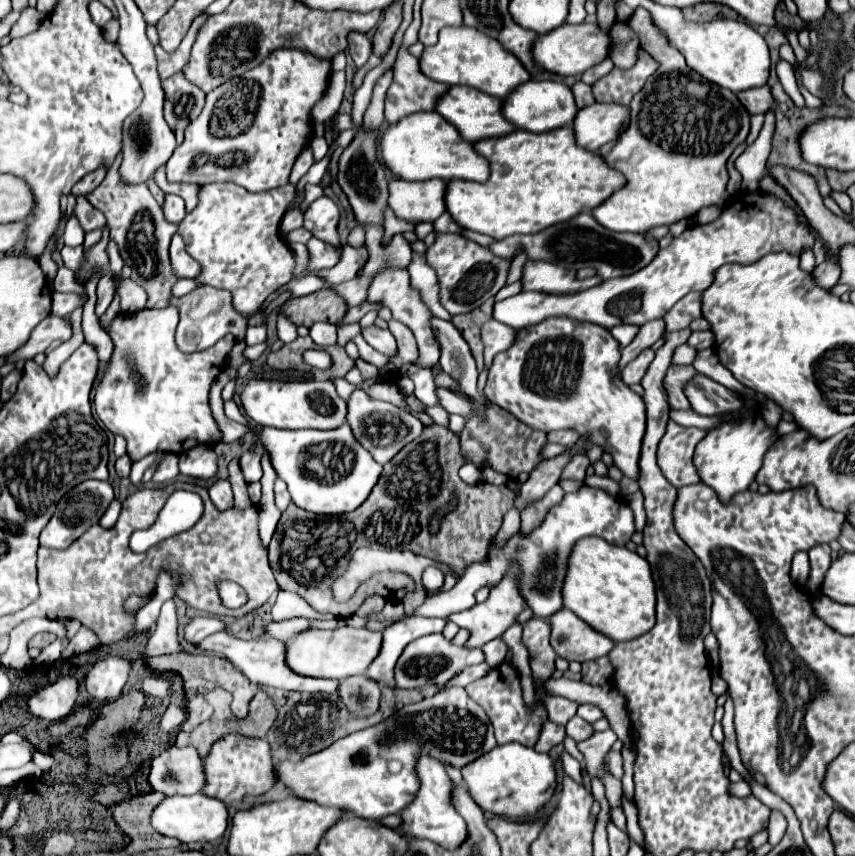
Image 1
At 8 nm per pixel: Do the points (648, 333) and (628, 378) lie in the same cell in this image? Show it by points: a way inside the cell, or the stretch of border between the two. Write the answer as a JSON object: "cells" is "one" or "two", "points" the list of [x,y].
{"cells":"two","points":[[619,374],[636,355],[651,347]]}

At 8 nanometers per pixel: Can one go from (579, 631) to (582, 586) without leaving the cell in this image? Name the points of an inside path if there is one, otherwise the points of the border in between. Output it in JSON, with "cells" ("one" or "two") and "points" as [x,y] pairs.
{"cells":"two","points":[[564,607],[575,612],[591,628],[594,628],[598,633],[605,634],[605,636],[608,636],[616,643]]}

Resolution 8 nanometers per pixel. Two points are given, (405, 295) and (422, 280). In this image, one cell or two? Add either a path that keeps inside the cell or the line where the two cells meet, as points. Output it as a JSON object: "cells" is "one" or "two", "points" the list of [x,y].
{"cells":"two","points":[[407,269],[412,287],[420,292],[421,298],[432,315]]}

